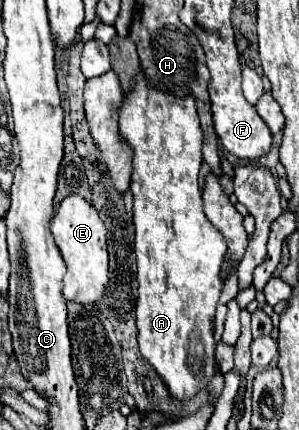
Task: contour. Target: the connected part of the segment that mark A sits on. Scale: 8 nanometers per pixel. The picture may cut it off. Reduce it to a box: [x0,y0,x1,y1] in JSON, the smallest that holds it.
[120,73,226,397]

